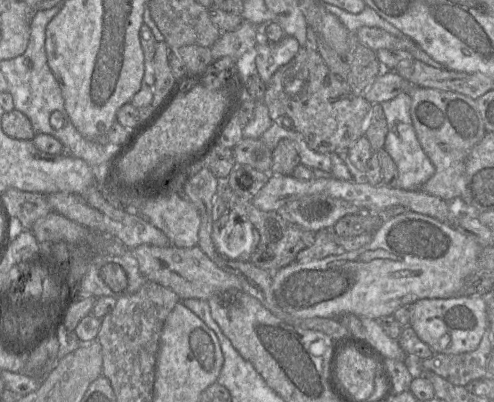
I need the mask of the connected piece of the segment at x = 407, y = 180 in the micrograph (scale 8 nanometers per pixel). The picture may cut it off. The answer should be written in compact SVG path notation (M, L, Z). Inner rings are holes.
M401 93L395 98L380 103L387 121L388 132L384 149L389 153L398 170L397 188L404 190L420 190L420 187L435 173L435 167L422 149L410 115L411 98Z

